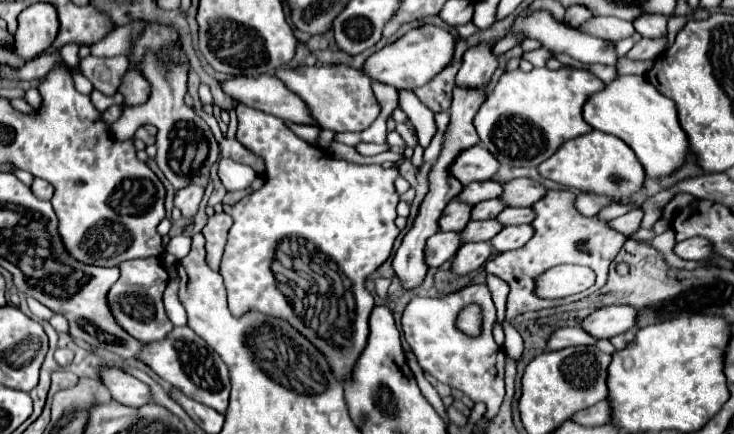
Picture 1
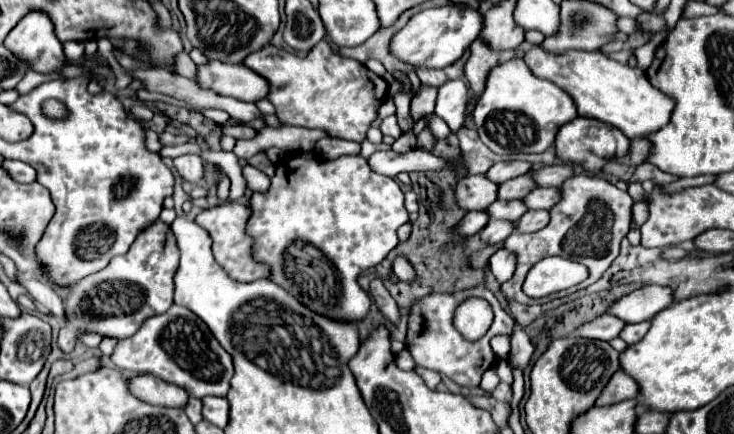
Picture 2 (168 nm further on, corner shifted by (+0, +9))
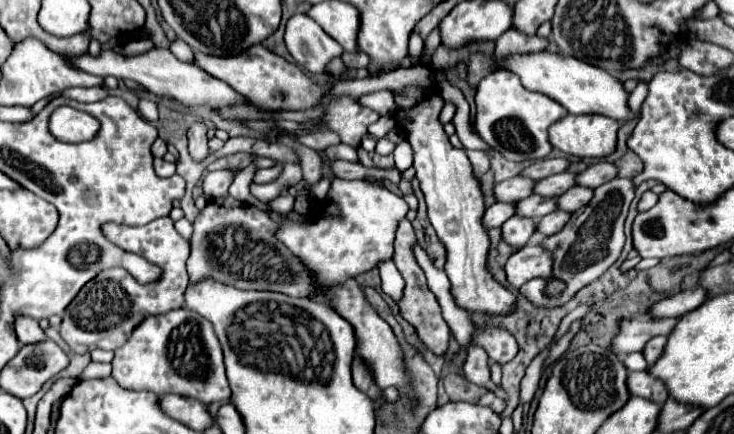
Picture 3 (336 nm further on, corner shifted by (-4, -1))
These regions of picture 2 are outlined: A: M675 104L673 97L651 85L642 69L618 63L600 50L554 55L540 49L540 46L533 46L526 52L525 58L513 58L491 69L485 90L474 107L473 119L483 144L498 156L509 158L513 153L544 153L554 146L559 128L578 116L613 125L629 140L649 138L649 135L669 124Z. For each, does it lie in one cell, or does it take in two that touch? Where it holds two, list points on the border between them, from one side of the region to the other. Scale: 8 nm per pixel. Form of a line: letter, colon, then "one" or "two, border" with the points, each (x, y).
A: two, border (525, 58), (525, 63), (535, 75), (552, 80), (569, 94), (578, 115)

